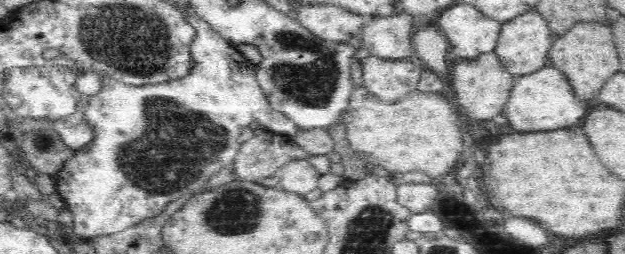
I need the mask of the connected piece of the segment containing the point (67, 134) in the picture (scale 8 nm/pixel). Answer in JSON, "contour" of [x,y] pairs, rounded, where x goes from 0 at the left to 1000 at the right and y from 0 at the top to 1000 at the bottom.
{"contour":[[[126,390],[122,441],[107,457],[104,469],[83,476],[82,504],[98,539],[98,559],[110,587],[130,587],[136,567],[146,563],[150,551],[152,524],[146,512],[146,492],[139,484],[134,457],[134,429],[139,413],[138,402],[130,402]]]}

